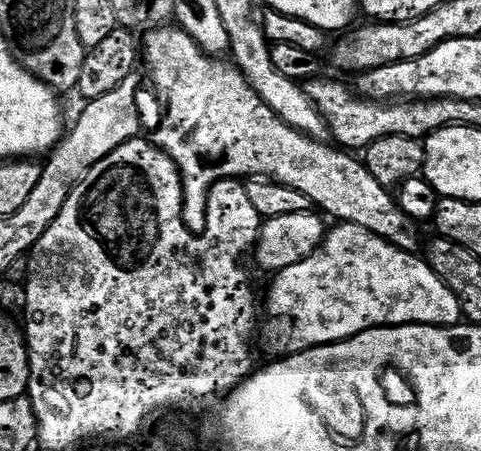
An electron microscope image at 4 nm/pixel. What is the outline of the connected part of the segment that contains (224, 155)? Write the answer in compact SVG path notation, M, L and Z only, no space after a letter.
M166 25L150 30L146 35L149 36L143 39L143 67L149 70L153 87L157 90L158 97L165 102L165 131L181 146L168 148L167 154L181 172L181 192L185 195L181 216L192 235L202 235L205 232L205 206L209 203L209 191L216 183L224 179L245 181L256 177L261 181L282 183L303 193L303 197L312 201L314 208L330 220L333 218L333 221L359 225L404 251L418 250L420 233L413 227L407 229L409 220L402 213L394 192L379 185L379 181L371 177L360 158L352 159L348 150L336 146L324 147L324 142L289 127L255 93L243 73L232 62L206 55L205 50L180 27Z

